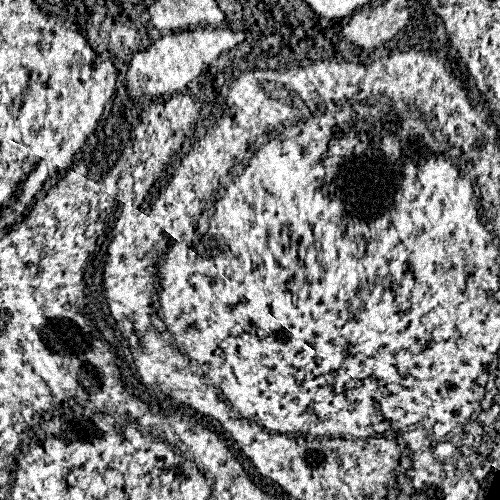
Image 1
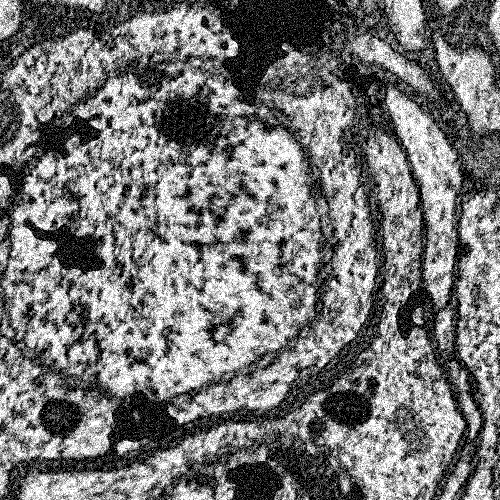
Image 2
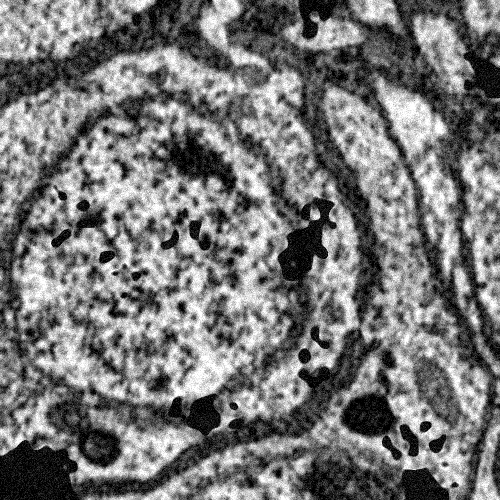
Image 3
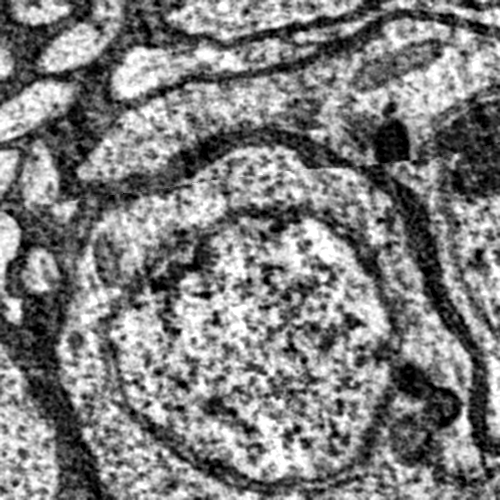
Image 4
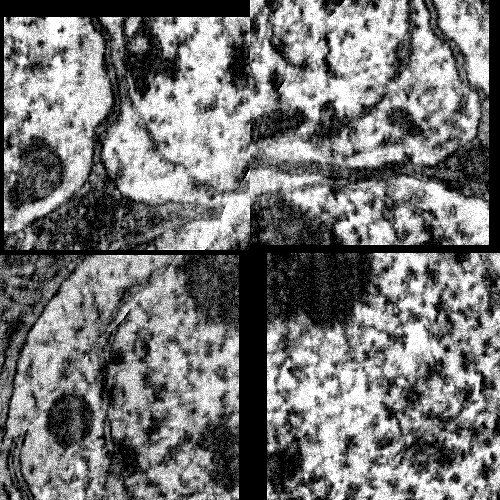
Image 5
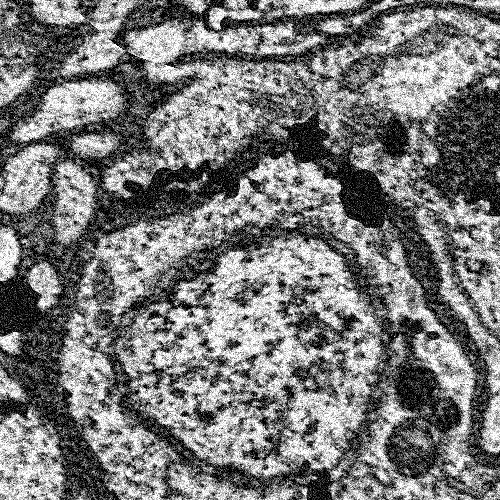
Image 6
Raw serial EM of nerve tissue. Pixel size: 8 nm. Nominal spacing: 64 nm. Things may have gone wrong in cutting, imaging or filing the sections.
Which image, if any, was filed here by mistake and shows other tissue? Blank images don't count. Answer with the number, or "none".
5

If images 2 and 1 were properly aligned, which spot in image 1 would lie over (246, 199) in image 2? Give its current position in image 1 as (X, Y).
(289, 230)

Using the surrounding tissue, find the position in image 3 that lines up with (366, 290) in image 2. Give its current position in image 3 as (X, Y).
(357, 246)

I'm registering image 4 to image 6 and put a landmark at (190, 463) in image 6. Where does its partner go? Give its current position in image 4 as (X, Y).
(196, 453)

